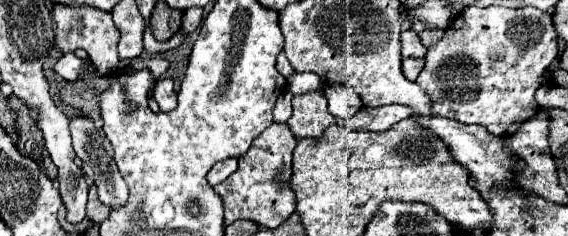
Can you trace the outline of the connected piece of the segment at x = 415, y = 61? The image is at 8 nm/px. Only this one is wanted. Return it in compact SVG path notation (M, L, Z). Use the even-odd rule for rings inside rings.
M402 58L402 72L408 80L416 80L424 68L424 58Z

